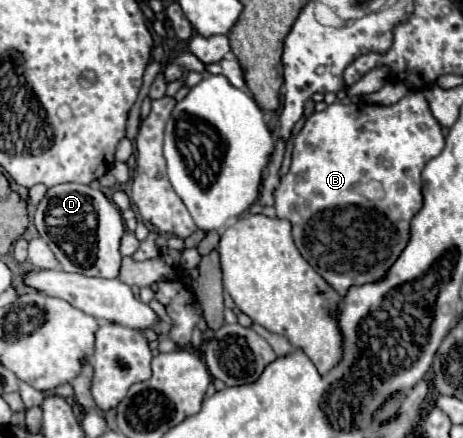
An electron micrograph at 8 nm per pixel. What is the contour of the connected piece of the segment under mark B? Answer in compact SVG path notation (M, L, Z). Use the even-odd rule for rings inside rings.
M410 90L402 100L398 100L396 104L390 106L382 106L382 104L366 104L366 102L354 102L354 104L330 104L326 110L322 112L314 112L302 126L302 130L298 132L296 140L294 140L294 152L292 152L292 164L290 164L290 172L282 178L280 186L276 188L274 196L276 196L276 216L278 218L286 218L292 222L292 238L294 244L298 248L298 252L302 254L302 258L340 294L344 296L348 292L350 286L360 286L366 282L376 282L380 278L386 276L388 268L394 264L394 260L400 256L400 252L406 248L408 244L408 232L410 232L410 220L412 216L422 208L422 180L420 180L420 172L426 166L426 162L434 156L438 156L442 152L444 146L444 136L442 136L442 126L440 122L432 116L432 110L424 98L424 94L420 90Z

